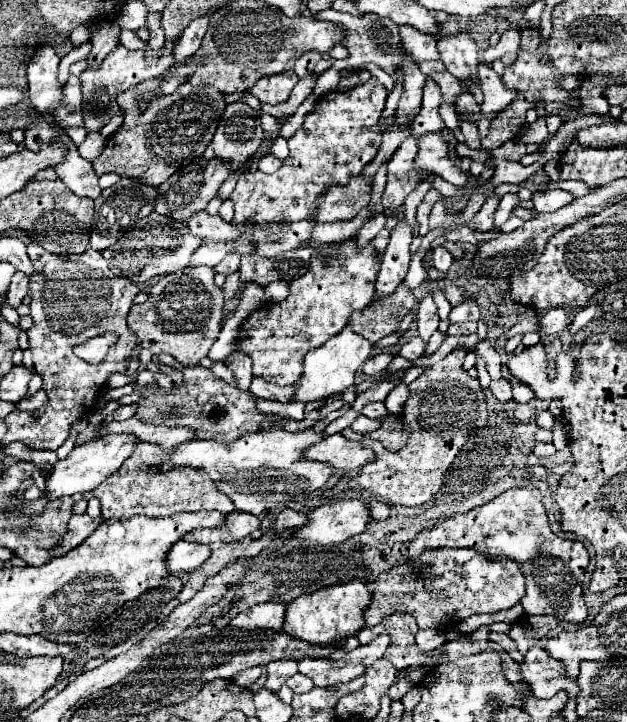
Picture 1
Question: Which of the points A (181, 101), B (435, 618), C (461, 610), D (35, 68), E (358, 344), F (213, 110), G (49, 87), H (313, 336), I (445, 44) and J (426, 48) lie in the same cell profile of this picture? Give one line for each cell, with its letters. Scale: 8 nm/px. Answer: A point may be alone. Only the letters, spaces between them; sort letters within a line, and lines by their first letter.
A F
B C
D G
E
H
I
J

